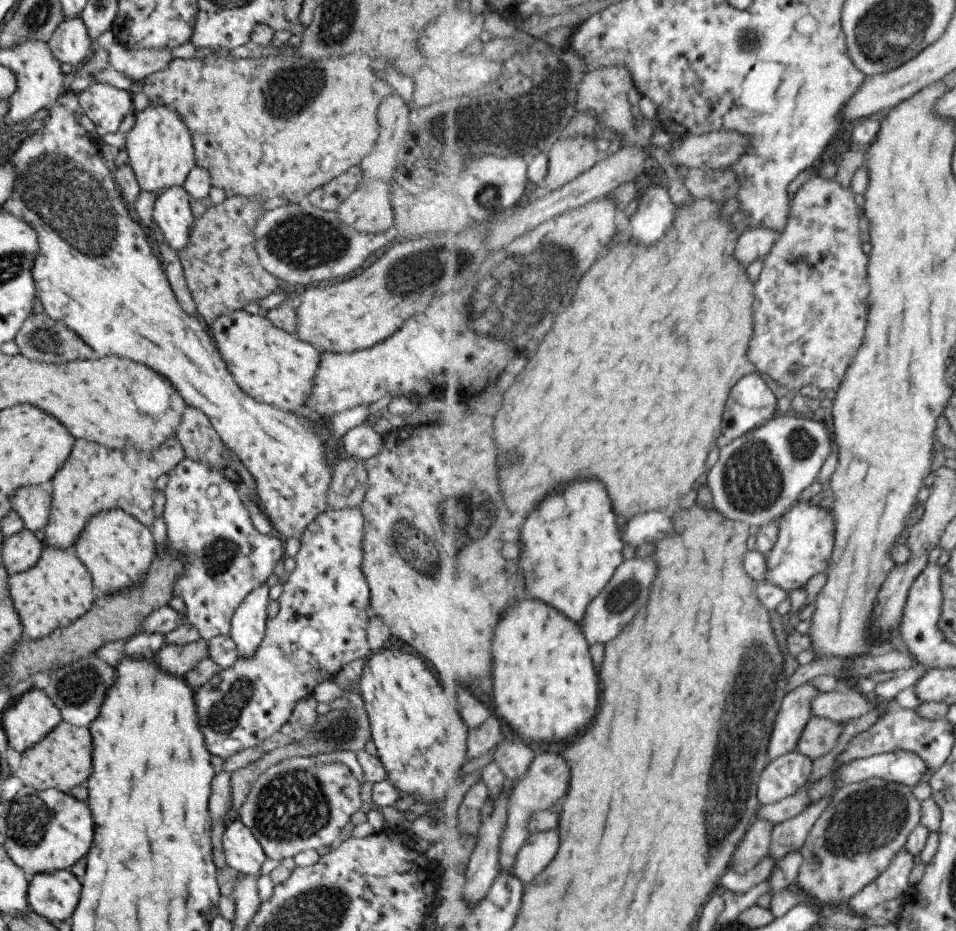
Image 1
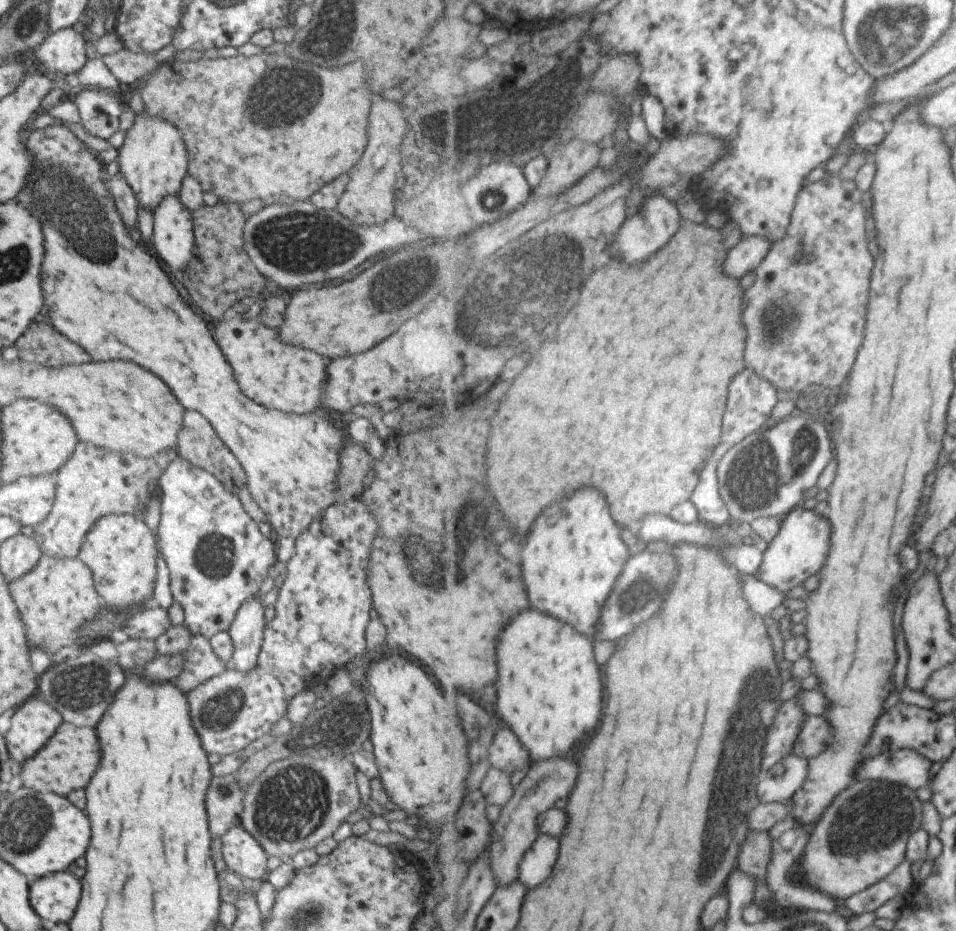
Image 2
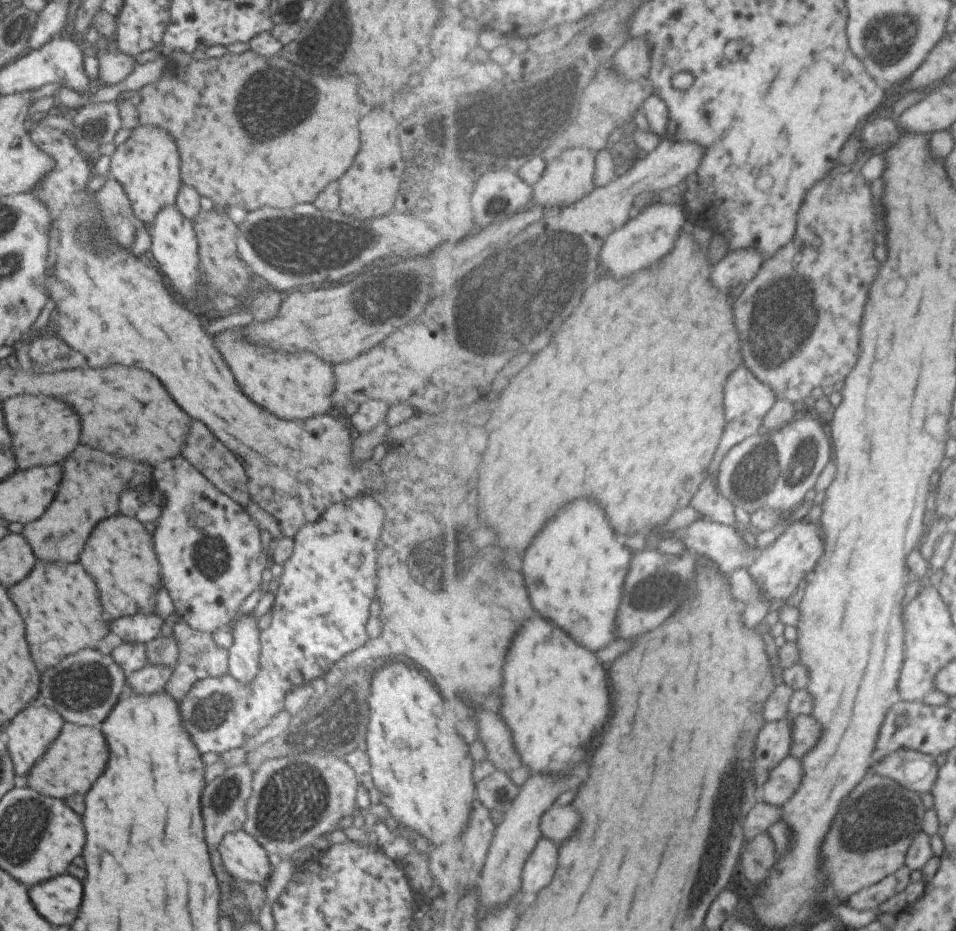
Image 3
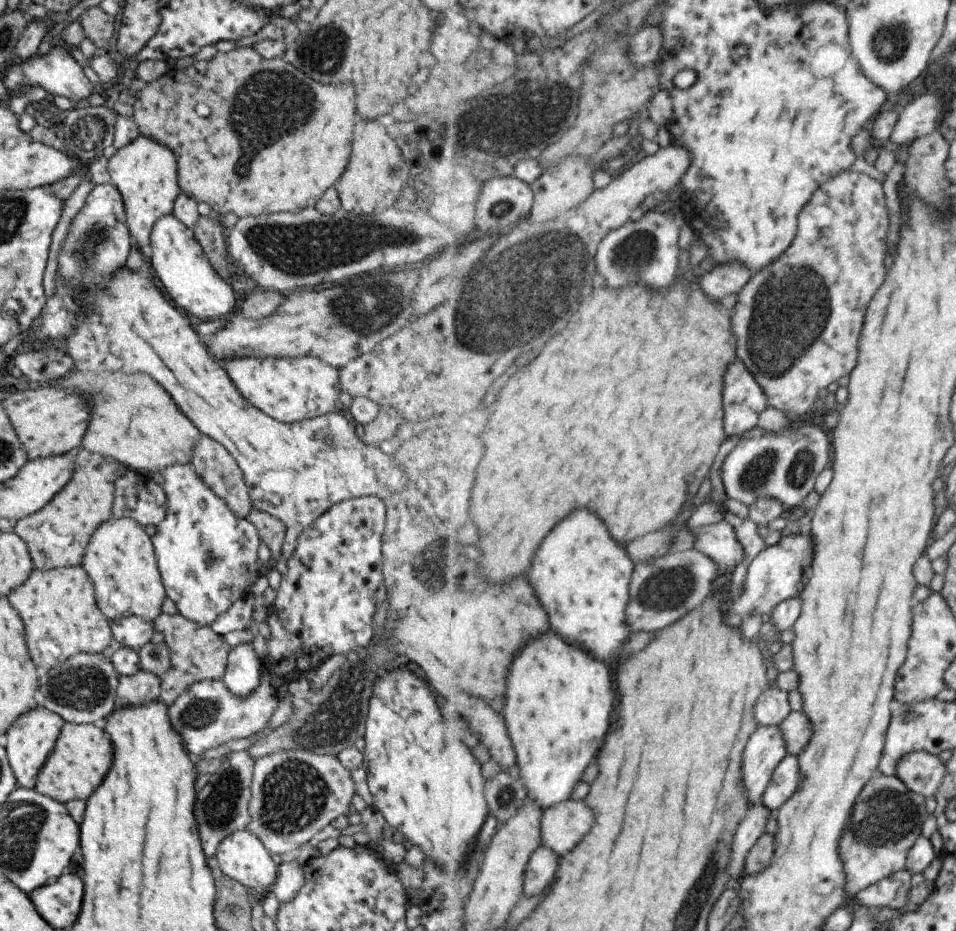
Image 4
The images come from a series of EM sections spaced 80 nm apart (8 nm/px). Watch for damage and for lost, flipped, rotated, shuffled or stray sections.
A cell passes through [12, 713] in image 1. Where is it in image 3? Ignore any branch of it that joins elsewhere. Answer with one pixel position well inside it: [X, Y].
[28, 736]

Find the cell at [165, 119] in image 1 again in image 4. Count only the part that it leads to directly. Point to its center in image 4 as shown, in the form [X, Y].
[144, 172]

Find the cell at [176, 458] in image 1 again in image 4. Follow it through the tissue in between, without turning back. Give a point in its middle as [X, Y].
[56, 536]

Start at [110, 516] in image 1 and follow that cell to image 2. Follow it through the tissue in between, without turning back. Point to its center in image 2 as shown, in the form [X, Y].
[120, 551]

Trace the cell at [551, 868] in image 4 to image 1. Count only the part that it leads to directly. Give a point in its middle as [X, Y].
[539, 851]

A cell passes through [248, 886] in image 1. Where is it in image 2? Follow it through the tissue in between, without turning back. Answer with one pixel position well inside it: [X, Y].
[246, 930]

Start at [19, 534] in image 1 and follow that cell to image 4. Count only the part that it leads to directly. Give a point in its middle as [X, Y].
[8, 563]

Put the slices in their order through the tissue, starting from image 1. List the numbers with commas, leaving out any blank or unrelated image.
1, 2, 3, 4

